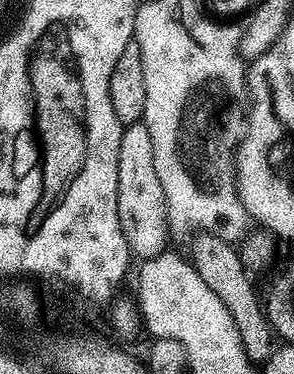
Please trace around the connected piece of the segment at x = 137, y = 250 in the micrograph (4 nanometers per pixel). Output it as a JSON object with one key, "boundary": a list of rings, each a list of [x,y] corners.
{"boundary":[[[127,124],[120,138],[120,162],[118,163],[118,217],[131,253],[139,261],[167,251],[172,217],[166,207],[164,186],[152,166],[152,137],[145,124]]]}

